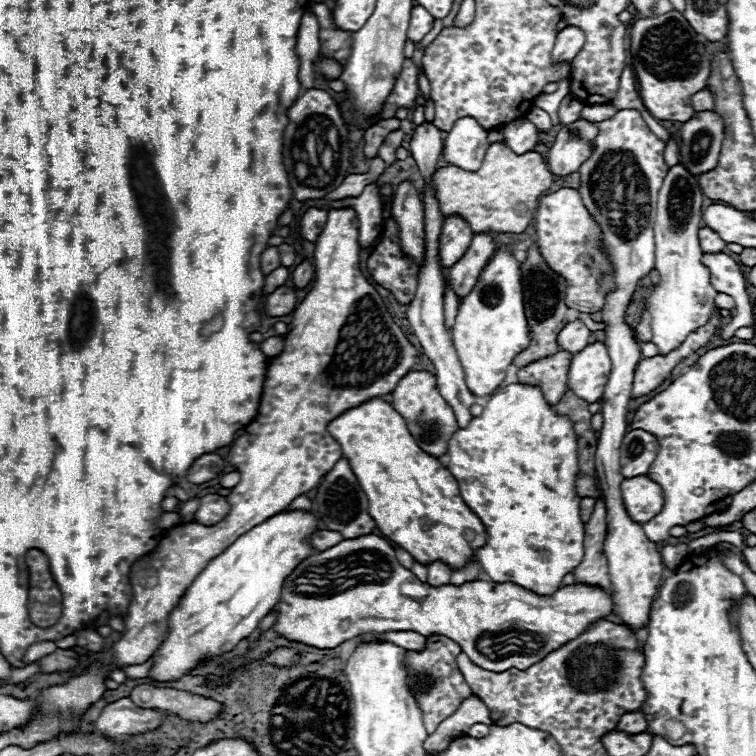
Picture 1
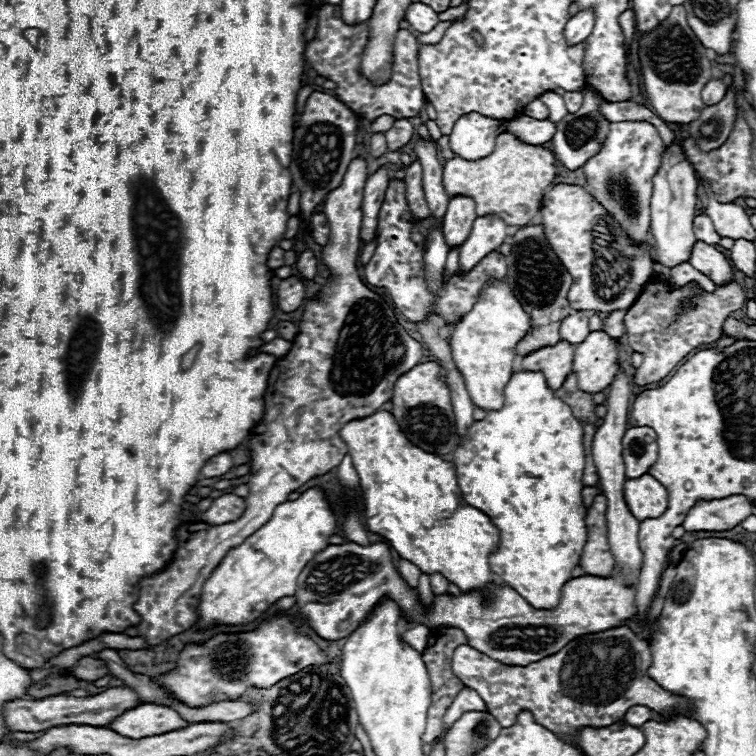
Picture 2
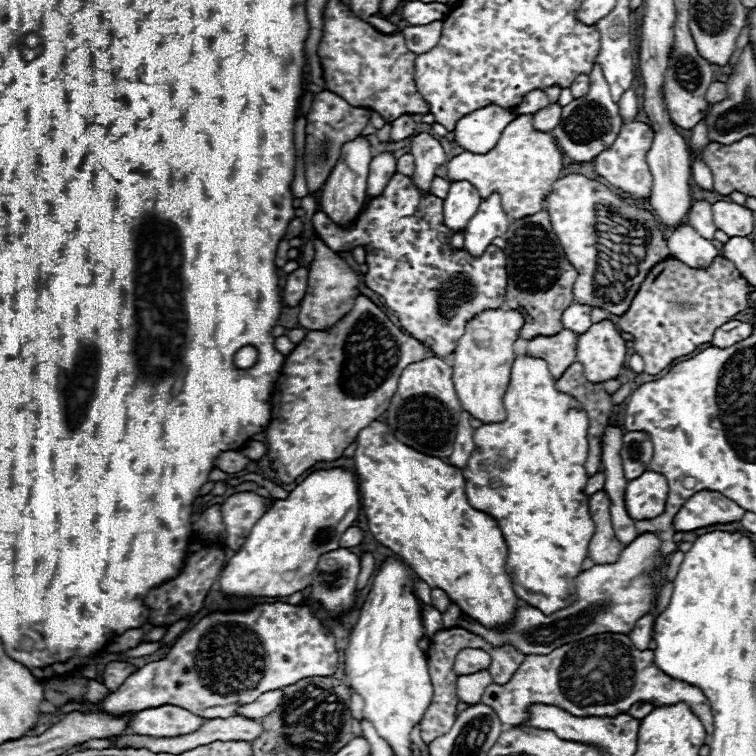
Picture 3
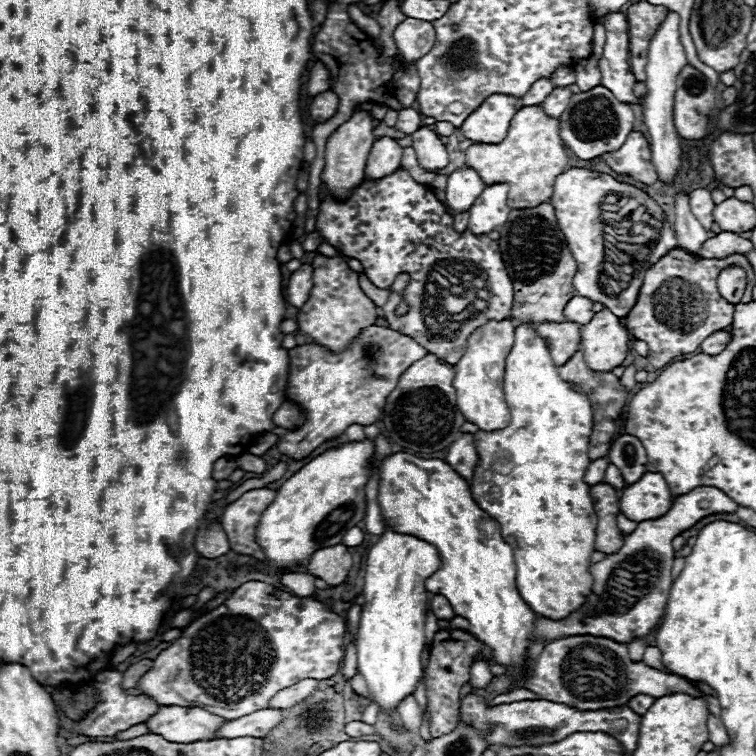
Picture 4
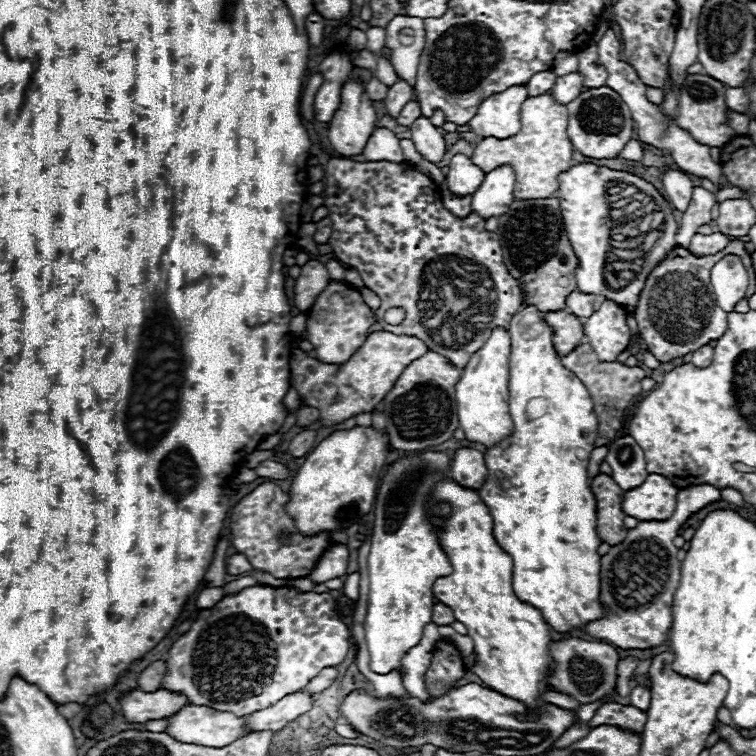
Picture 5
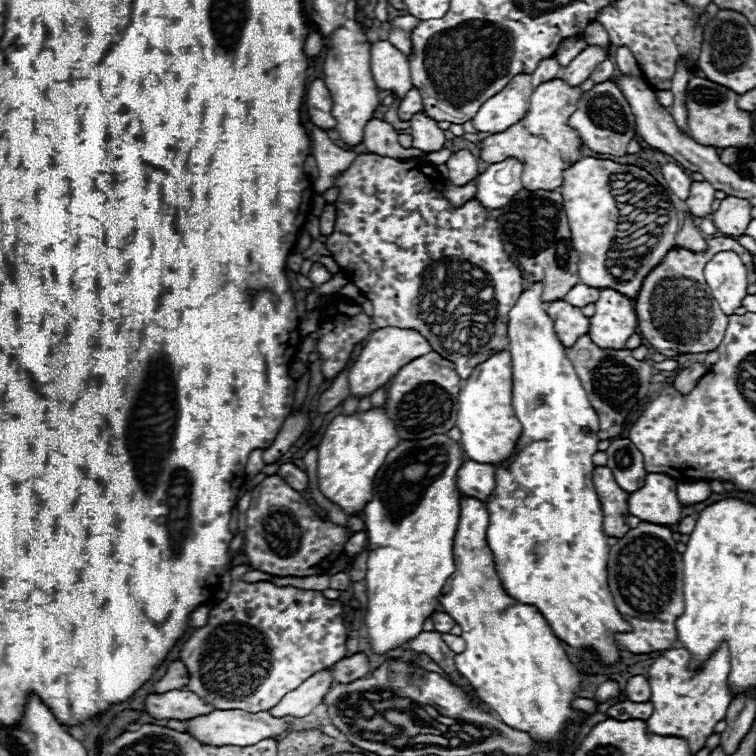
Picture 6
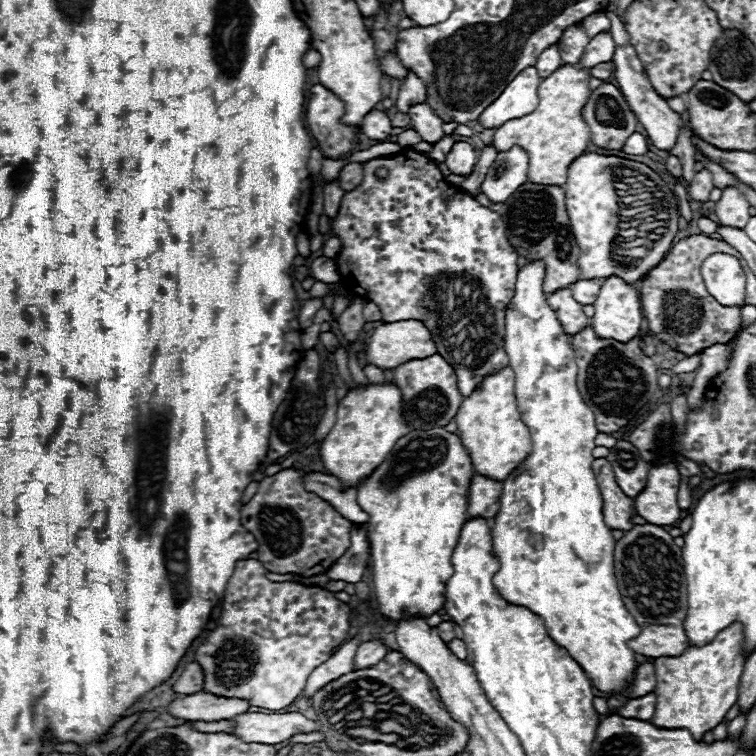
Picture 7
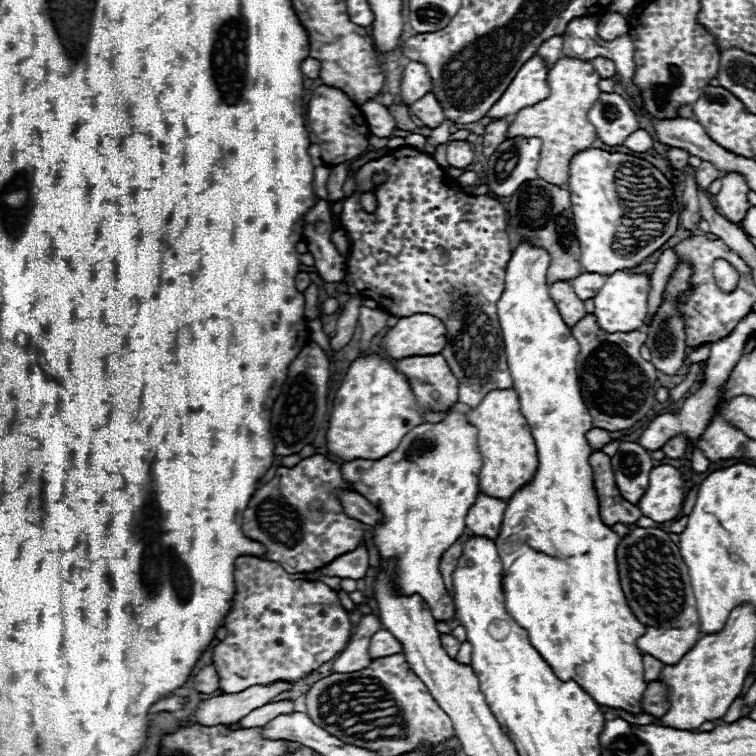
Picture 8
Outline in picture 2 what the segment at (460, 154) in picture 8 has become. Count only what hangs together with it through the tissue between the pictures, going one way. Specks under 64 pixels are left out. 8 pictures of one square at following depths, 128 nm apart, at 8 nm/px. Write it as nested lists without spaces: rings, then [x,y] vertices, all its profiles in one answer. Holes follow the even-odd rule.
[[[470,196],[450,198],[448,208],[446,208],[446,216],[442,218],[446,244],[460,246],[468,238],[474,220],[476,220],[476,204]]]

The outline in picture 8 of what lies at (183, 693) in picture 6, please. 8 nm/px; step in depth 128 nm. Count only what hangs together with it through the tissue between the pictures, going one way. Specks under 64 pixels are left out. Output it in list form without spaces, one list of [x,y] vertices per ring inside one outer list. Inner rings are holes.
[[[278,682],[266,686],[246,688],[236,694],[222,694],[202,702],[194,714],[200,724],[214,726],[214,724],[234,724],[242,720],[252,710],[272,702],[282,692],[292,692],[296,682]]]

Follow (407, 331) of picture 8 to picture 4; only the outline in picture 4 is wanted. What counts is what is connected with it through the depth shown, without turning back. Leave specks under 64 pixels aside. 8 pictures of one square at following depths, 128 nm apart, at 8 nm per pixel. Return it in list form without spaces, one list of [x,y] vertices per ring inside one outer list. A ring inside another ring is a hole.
[[[376,324],[364,328],[358,340],[336,356],[318,344],[304,344],[288,350],[290,372],[286,398],[306,410],[308,420],[302,428],[282,436],[278,450],[292,458],[304,458],[322,442],[342,434],[350,424],[374,424],[386,404],[388,394],[398,386],[398,378],[408,366],[426,354],[426,348],[422,348],[410,336]]]

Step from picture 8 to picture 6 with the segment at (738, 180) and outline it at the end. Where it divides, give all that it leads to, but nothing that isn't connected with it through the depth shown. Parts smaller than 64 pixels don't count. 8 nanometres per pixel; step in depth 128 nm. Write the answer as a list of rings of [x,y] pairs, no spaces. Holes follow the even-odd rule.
[[[726,196],[720,202],[720,208],[712,214],[712,222],[716,228],[728,236],[742,236],[746,226],[750,224],[750,208],[752,204],[744,198]]]

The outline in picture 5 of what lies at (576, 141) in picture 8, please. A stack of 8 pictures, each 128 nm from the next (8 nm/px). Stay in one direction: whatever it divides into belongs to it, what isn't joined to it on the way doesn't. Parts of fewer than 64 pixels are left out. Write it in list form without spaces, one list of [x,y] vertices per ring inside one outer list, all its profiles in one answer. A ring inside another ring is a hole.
[[[552,94],[530,96],[522,104],[520,112],[520,132],[510,138],[484,138],[476,144],[472,162],[490,172],[502,164],[512,164],[516,170],[516,190],[514,196],[520,200],[528,198],[548,198],[558,190],[558,174],[572,166],[574,146],[566,134],[568,112],[564,104],[558,104]]]

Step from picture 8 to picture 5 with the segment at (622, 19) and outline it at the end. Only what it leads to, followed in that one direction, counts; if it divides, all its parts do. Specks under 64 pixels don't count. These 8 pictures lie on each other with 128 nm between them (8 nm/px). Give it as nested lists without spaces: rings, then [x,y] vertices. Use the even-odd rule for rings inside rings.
[[[570,72],[566,76],[558,76],[554,88],[550,90],[554,94],[554,98],[562,104],[568,104],[570,100],[574,100],[580,92],[582,92],[582,72]]]

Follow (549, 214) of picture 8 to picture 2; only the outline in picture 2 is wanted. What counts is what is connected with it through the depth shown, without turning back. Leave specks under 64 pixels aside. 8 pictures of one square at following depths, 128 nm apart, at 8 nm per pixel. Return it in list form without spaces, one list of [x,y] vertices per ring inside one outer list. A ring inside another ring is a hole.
[[[542,224],[522,226],[516,230],[514,236],[508,236],[506,240],[510,242],[512,254],[514,254],[514,256],[506,256],[506,262],[508,262],[506,282],[510,284],[514,296],[518,298],[522,308],[530,314],[530,320],[532,320],[530,332],[516,346],[516,352],[526,356],[542,346],[552,346],[560,340],[560,334],[558,334],[560,322],[574,312],[568,302],[568,290],[574,280],[570,272],[566,272],[564,264],[558,260],[558,256],[554,256],[554,250],[550,248],[544,236]]]

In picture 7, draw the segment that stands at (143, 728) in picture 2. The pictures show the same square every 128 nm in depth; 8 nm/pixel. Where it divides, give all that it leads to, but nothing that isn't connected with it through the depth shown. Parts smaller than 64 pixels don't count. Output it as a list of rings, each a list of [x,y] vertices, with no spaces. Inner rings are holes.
[[[246,712],[234,718],[238,722],[234,734],[244,742],[258,744],[280,744],[290,740],[294,734],[310,734],[322,730],[318,722],[308,720],[300,712],[286,714],[256,714]]]

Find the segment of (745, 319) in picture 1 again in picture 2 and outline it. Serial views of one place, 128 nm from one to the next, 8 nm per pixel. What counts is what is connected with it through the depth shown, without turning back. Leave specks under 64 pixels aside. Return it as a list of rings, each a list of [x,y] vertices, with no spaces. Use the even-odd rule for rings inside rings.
[[[700,240],[694,242],[694,248],[690,252],[690,260],[688,260],[698,272],[706,274],[710,280],[714,280],[716,284],[722,284],[726,280],[732,280],[732,266],[730,260],[718,252],[714,246],[710,244],[702,244]]]

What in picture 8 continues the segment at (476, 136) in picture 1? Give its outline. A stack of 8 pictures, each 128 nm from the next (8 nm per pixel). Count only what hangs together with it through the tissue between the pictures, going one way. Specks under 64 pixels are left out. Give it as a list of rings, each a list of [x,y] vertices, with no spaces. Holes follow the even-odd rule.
[[[534,54],[514,76],[502,98],[490,108],[490,118],[508,118],[526,106],[532,106],[550,96],[548,66]]]

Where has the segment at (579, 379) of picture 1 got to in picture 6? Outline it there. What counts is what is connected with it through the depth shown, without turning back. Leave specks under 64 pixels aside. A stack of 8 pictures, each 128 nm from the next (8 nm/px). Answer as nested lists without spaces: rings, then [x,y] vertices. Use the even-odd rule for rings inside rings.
[[[604,288],[594,306],[596,306],[596,312],[590,318],[590,330],[588,330],[588,336],[592,338],[592,342],[600,348],[624,348],[626,340],[638,328],[638,316],[634,310],[634,300],[630,300],[628,296],[612,290],[612,288]]]

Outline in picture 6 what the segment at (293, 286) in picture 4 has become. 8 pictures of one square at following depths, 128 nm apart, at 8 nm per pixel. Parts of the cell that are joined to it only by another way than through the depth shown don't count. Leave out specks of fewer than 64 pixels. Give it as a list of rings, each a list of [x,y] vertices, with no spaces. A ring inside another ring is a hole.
[[[314,264],[308,278],[314,282],[314,286],[318,286],[318,284],[324,284],[324,282],[330,280],[330,272],[328,272],[326,266],[322,266],[322,264]]]

